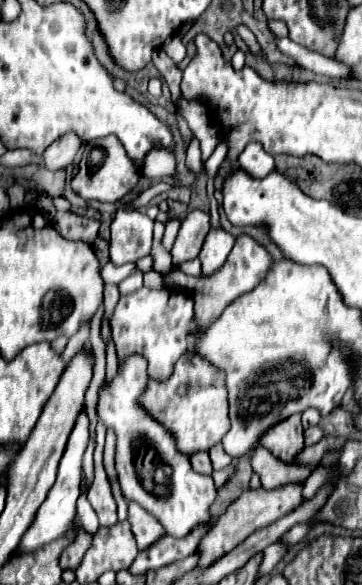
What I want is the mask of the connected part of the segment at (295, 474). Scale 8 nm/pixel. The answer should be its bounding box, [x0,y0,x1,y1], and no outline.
[252,446,314,488]

